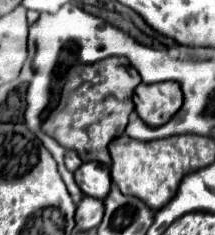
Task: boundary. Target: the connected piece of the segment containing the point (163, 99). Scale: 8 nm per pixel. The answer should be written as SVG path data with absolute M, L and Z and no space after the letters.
M177 82L139 84L133 94L139 118L149 126L167 124L183 106L183 92Z

